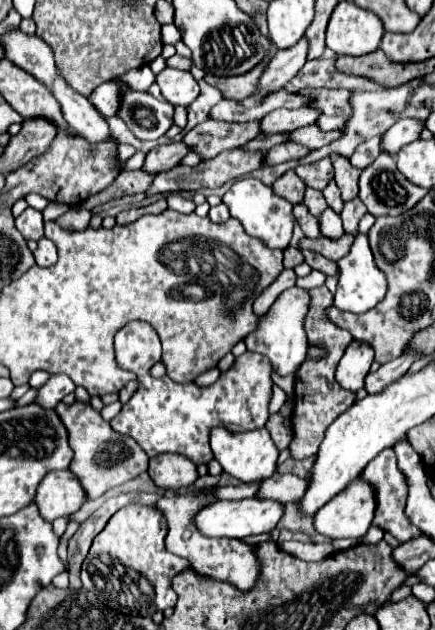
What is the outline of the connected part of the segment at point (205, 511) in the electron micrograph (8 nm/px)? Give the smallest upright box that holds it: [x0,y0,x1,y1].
[193,498,283,538]

